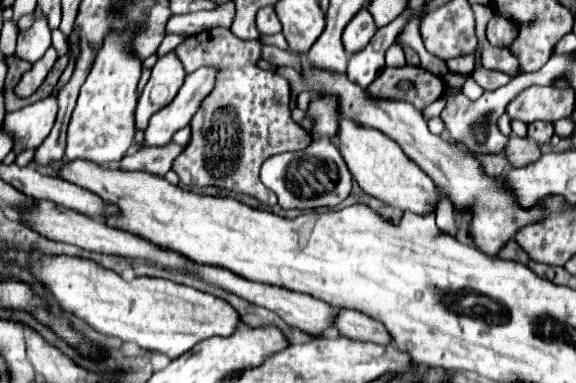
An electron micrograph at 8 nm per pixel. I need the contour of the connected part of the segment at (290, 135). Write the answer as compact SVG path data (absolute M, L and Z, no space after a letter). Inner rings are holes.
M227 28L185 36L175 48L187 74L203 66L217 68L219 72L219 76L215 76L215 88L191 120L189 144L173 162L181 186L217 186L257 198L265 206L277 204L277 196L259 180L259 168L273 154L307 148L307 144L311 144L311 134L291 120L291 90L287 80L259 68L261 48L259 40L239 40Z

